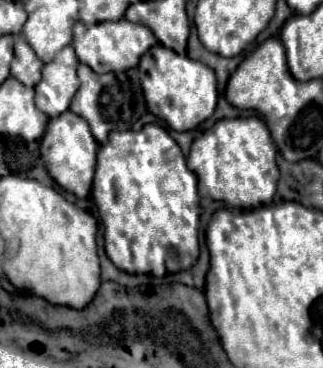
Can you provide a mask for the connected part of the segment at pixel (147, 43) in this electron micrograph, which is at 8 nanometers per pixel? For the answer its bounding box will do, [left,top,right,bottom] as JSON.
[72,19,158,73]

